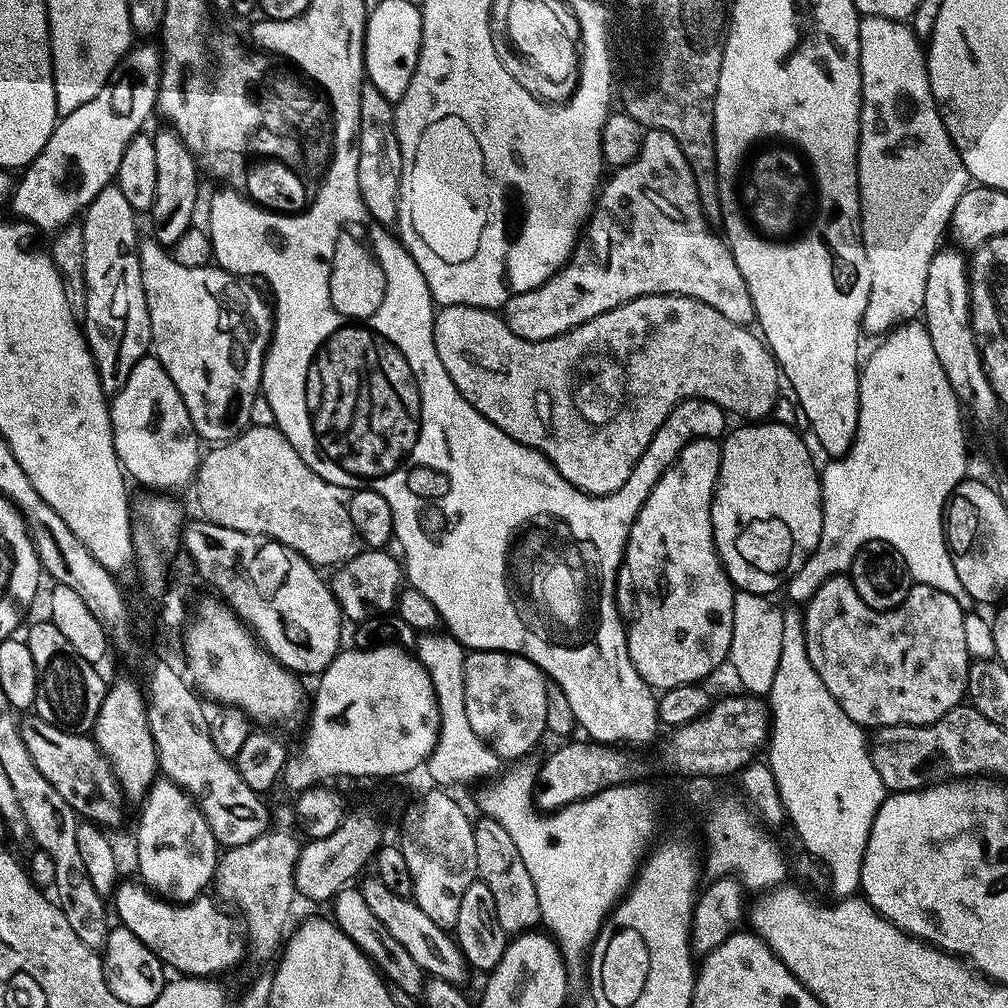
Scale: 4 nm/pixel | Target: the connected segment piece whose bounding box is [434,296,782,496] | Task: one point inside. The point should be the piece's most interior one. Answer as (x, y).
(591, 401)

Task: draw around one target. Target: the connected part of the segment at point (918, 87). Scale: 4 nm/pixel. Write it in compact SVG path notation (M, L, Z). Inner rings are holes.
M863 17L859 28L860 65L862 66L863 80L863 113L860 115L860 150L859 150L859 182L860 182L860 232L864 236L864 249L866 258L870 262L870 302L866 306L866 314L862 325L865 337L876 336L883 338L901 324L913 323L923 313L926 302L926 282L930 278L930 262L937 252L941 251L940 242L946 238L952 223L952 216L962 196L966 195L973 183L962 155L956 149L955 142L944 125L940 108L936 104L934 94L931 92L928 66L926 63L926 48L920 45L920 40L908 29L909 25L899 20Z

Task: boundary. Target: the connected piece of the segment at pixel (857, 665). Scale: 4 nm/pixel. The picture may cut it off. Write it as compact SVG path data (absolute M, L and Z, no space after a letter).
M925 584L915 585L914 596L924 604L909 603L907 615L900 616L900 620L888 614L888 624L884 624L888 632L880 632L880 640L888 640L888 648L896 648L896 652L888 652L888 656L844 656L844 660L828 660L828 664L820 664L818 674L824 672L821 678L826 682L826 690L834 694L838 706L846 710L848 717L865 730L898 726L928 728L961 707L968 695L970 657L966 646L964 605L954 602L950 594L942 594L942 590L934 590Z

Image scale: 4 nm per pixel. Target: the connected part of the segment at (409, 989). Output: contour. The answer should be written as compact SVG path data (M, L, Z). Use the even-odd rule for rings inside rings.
M356 886L345 888L336 897L334 907L336 907L335 923L339 924L340 929L364 951L365 956L376 965L385 981L397 993L405 992L408 996L423 997L426 973L422 970L422 966L418 966L418 962L414 962L414 958L410 958L409 952L397 942L394 934L390 934L390 930L386 930L386 926L382 926L382 922L378 922L378 918L372 913L366 902L363 891Z

